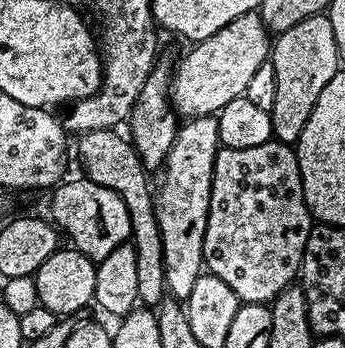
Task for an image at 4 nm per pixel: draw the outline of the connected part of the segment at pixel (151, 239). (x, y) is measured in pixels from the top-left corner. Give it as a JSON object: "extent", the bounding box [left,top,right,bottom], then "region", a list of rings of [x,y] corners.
{"extent":[77,129,166,308],"region":[[[115,129],[83,133],[77,140],[78,156],[85,170],[87,179],[100,186],[114,190],[130,210],[131,237],[137,255],[137,283],[139,303],[145,307],[156,308],[166,295],[164,255],[162,254],[161,232],[158,230],[154,192],[148,182],[148,170],[144,167],[140,155],[131,141],[124,135],[120,136]]]}

